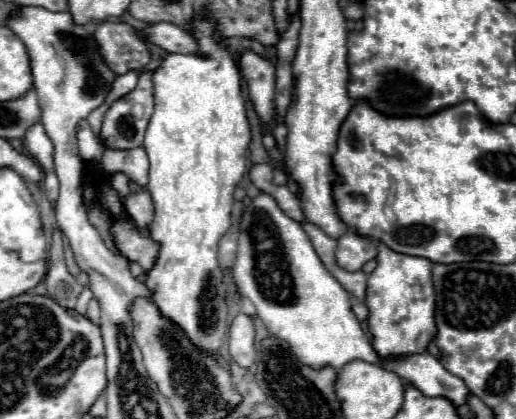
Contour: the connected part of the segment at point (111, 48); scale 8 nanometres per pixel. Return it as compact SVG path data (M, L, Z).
M103 22L95 32L95 40L105 62L115 74L143 70L149 62L149 50L143 36L129 24Z

